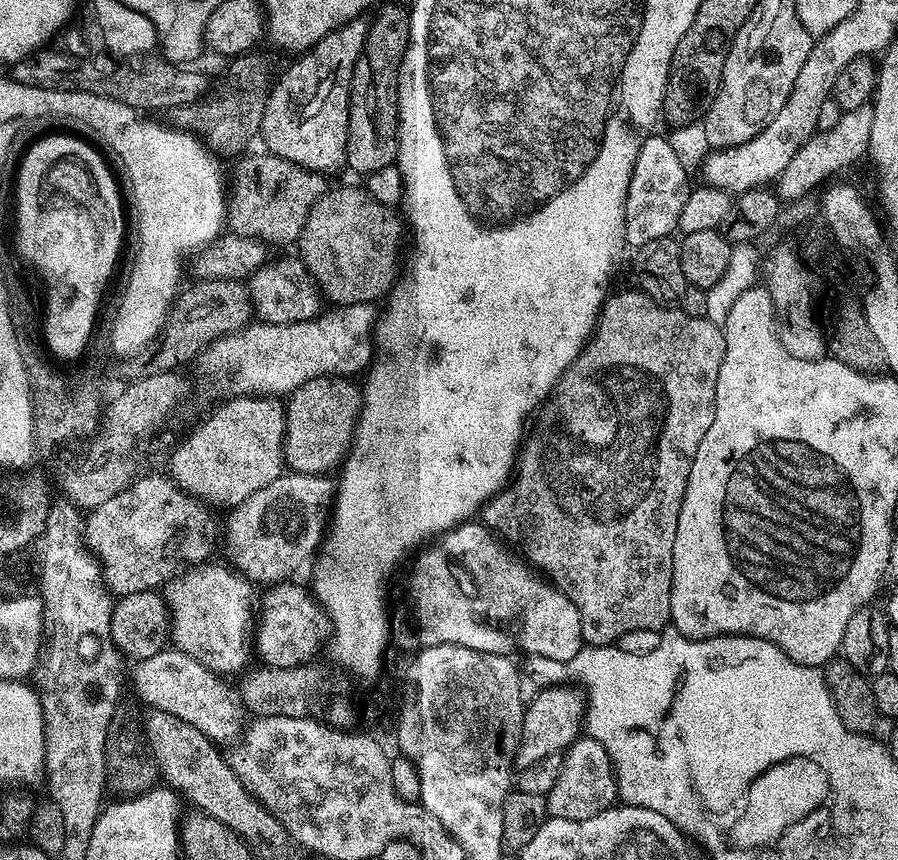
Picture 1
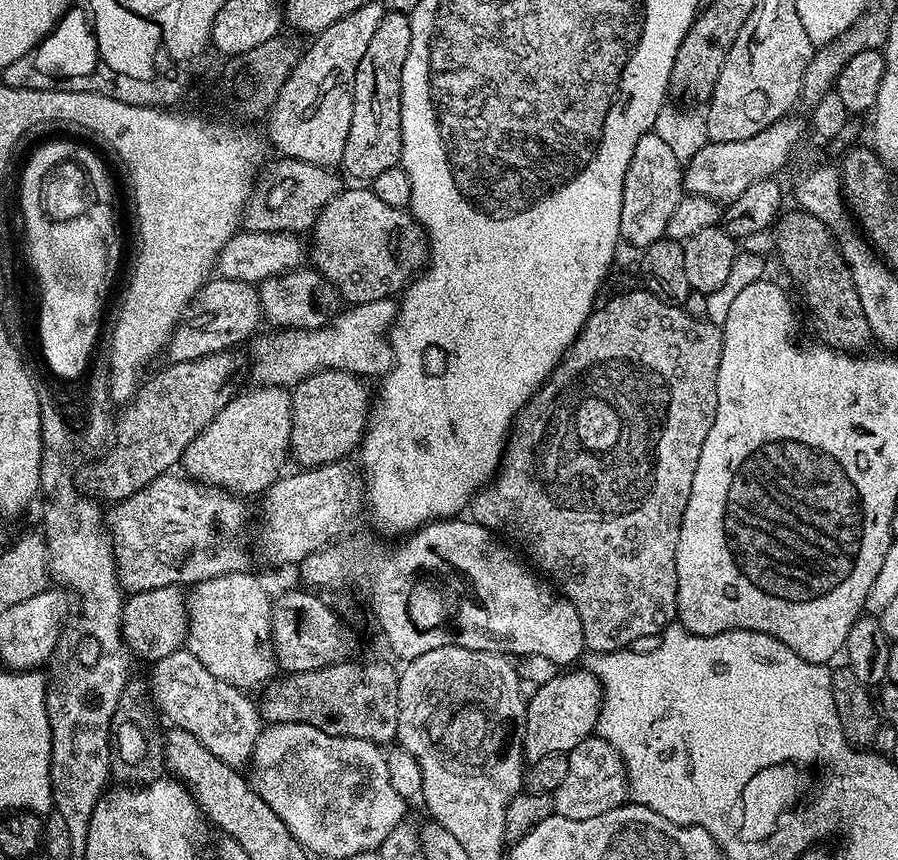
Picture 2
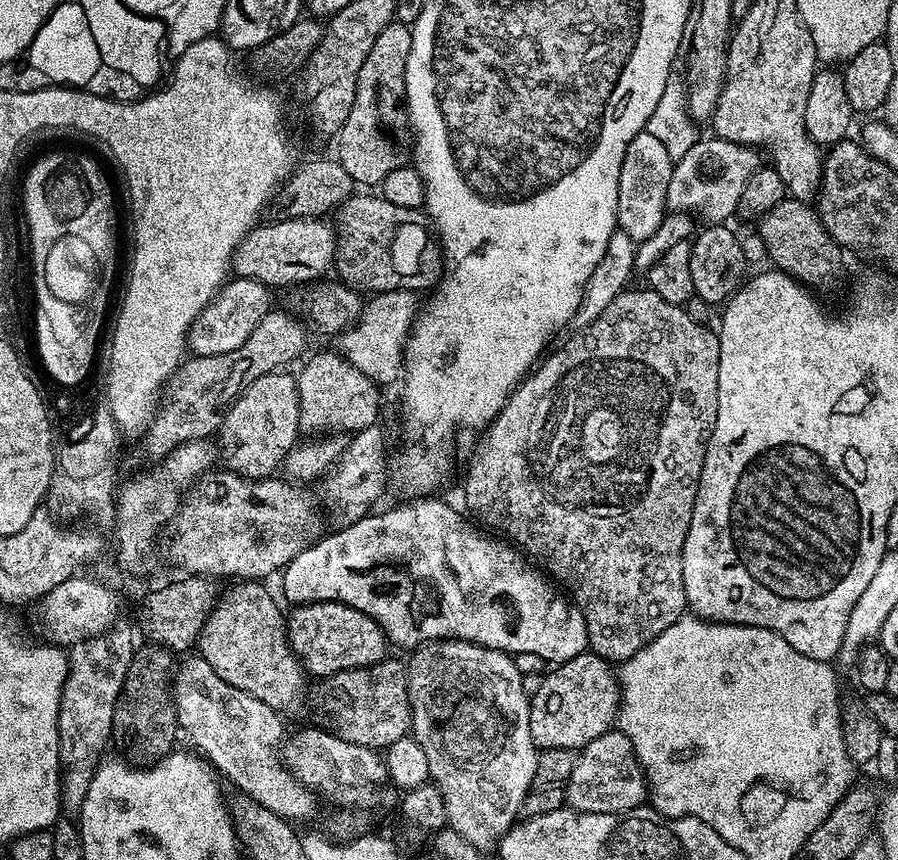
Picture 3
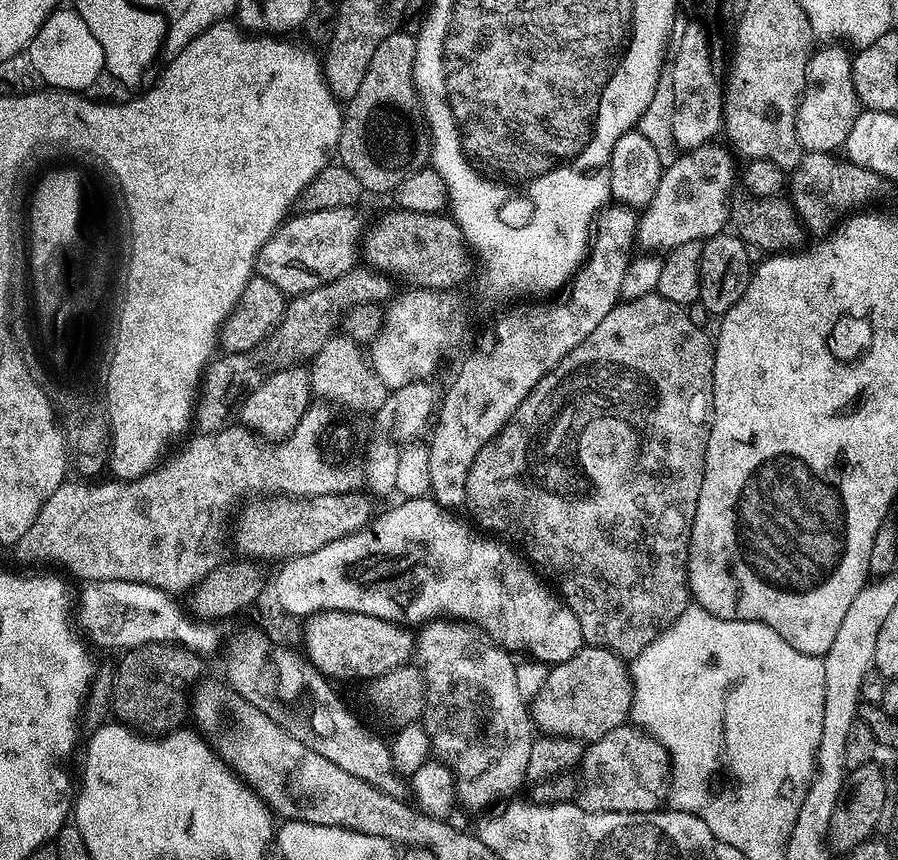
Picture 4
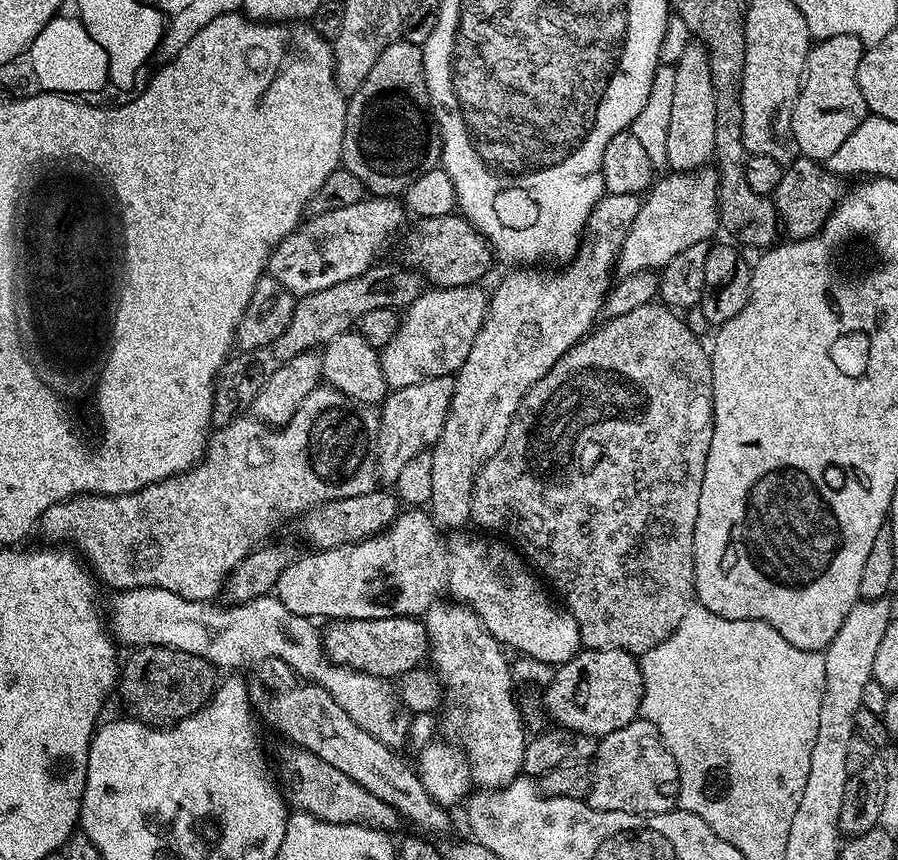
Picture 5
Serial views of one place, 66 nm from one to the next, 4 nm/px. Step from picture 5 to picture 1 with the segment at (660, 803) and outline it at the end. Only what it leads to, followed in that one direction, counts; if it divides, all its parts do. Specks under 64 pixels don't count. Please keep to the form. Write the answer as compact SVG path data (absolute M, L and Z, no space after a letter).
M581 735L564 752L562 774L558 774L558 782L554 782L554 790L548 792L546 799L549 817L567 820L594 818L594 814L602 814L602 810L617 803L616 771L612 768L610 754L606 754L595 738Z

